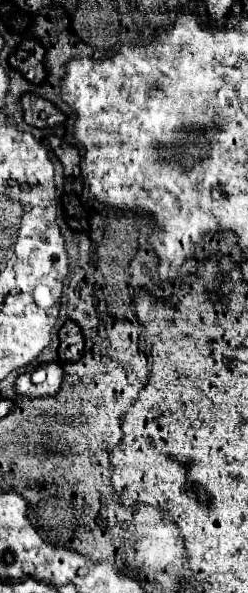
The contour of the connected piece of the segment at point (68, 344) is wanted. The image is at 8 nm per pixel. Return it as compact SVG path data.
M67 321L61 331L59 331L59 359L61 361L79 361L79 357L83 355L83 347L85 347L85 339L79 331L79 325L75 321Z

